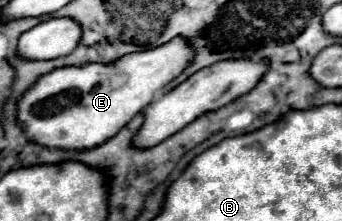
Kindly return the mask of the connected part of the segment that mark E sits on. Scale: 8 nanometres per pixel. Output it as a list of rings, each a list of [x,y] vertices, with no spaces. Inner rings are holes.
[[[171,40],[159,48],[125,54],[111,64],[61,66],[37,78],[23,92],[17,102],[17,120],[33,144],[79,152],[89,150],[113,138],[135,114],[149,106],[173,76],[185,70],[185,64],[189,64],[189,48],[181,40]]]

